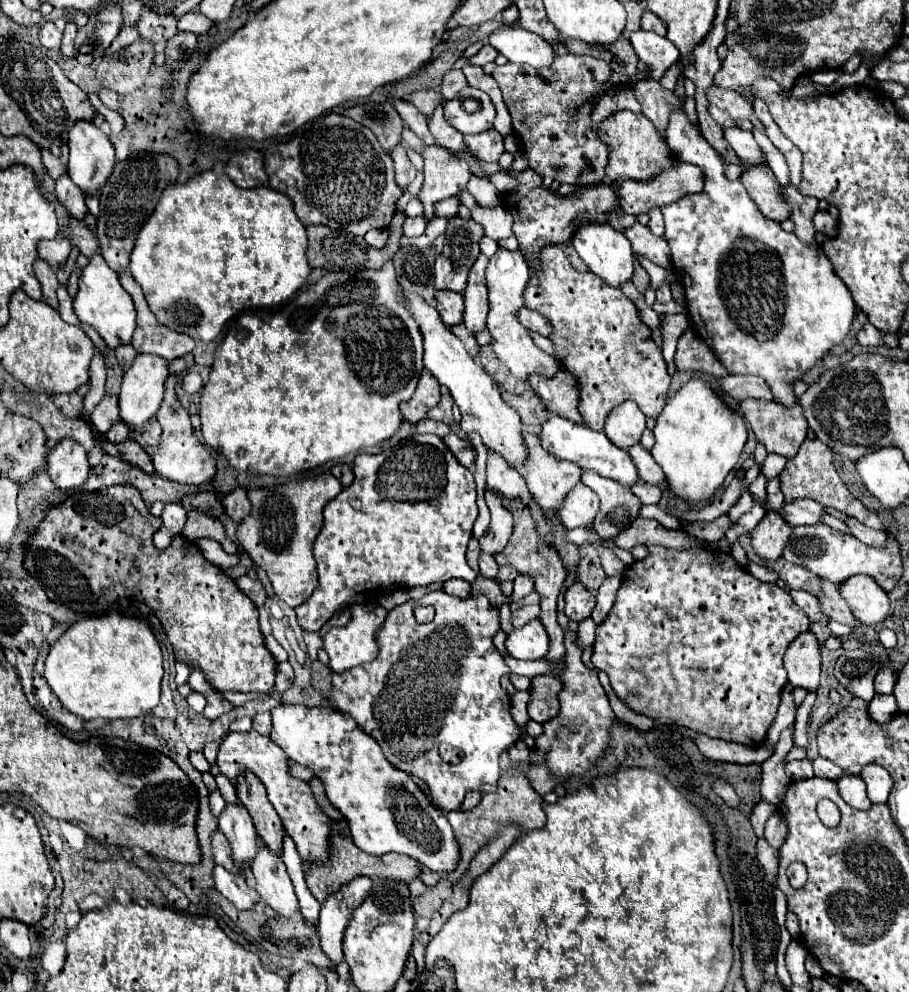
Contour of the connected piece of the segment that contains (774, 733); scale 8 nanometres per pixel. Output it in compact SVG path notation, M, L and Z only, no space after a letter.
M786 685L786 687L784 687L784 693L782 693L782 703L780 703L780 707L778 707L778 715L776 715L774 723L770 725L770 731L768 731L766 741L762 743L762 747L766 747L766 745L768 745L768 747L774 747L774 745L778 743L778 739L780 739L780 733L794 723L794 713L796 713L796 709L794 709L794 703L792 703L790 693L792 693L792 685Z

